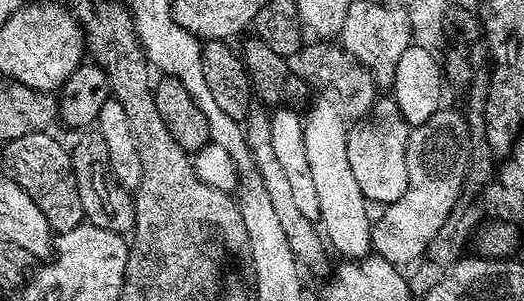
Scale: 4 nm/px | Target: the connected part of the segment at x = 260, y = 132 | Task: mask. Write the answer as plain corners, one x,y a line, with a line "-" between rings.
251,115
244,124
246,145
250,148
252,158
256,162
264,190
268,190
268,198
272,198
272,207
276,209
276,218
280,221
280,227
283,228
284,234
288,237
288,246
292,246
292,254
298,259
299,265
306,267
307,264
310,268
318,268
326,260
327,245
324,243
315,221
304,218
304,214
300,214
300,209
297,208
296,202
292,198
288,178
285,177
280,162
276,162
276,153
272,151
269,119
265,115
263,117
253,116

